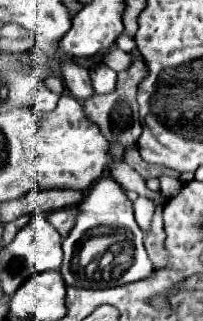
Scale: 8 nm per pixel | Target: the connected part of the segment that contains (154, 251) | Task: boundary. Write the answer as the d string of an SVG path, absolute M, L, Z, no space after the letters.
M156 209L149 234L144 240L146 251L153 264L153 270L163 269L168 264L169 254L164 247L165 237L162 211Z

